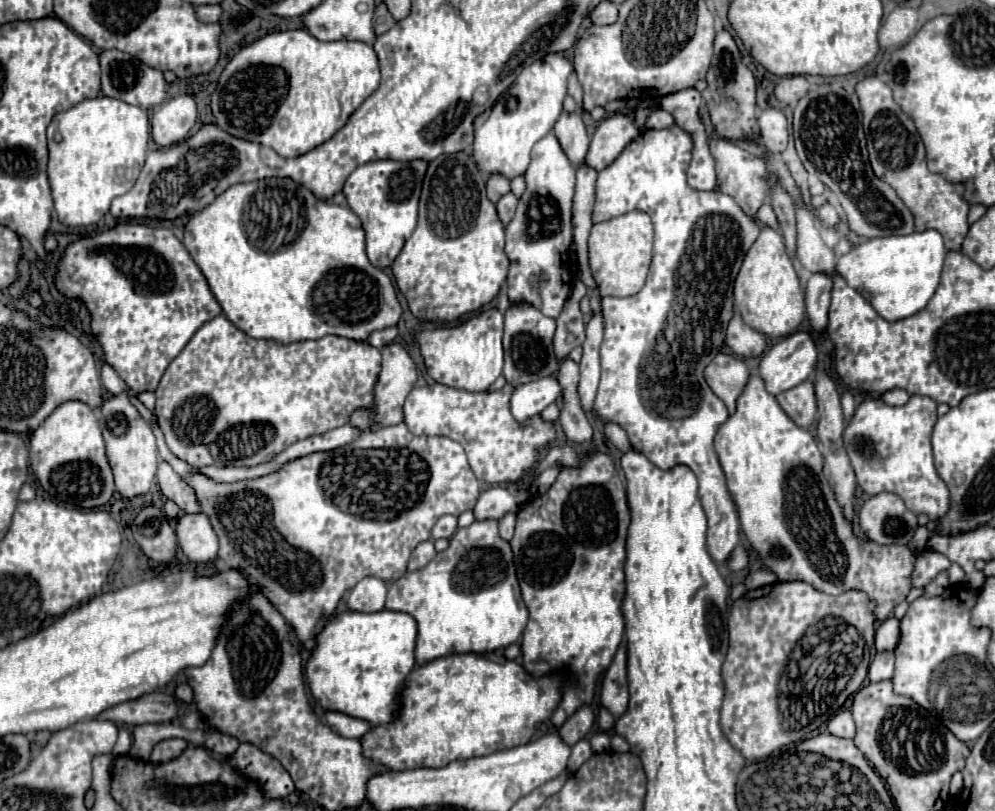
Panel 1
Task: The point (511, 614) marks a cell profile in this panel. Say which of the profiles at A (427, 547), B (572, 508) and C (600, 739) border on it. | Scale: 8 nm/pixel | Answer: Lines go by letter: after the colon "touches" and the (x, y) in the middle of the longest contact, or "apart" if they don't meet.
A: touches (424, 566)
B: touches (520, 589)
C: apart

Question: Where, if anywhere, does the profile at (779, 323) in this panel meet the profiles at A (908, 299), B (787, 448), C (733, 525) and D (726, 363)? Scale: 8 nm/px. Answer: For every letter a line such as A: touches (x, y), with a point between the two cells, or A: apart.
A: apart
B: apart
C: touches (740, 266)
D: apart

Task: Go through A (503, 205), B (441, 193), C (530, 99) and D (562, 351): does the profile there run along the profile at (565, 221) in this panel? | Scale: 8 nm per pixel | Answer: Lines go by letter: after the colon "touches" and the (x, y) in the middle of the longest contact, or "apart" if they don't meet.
A: touches (514, 213)
B: touches (506, 254)
C: touches (531, 151)
D: touches (567, 297)

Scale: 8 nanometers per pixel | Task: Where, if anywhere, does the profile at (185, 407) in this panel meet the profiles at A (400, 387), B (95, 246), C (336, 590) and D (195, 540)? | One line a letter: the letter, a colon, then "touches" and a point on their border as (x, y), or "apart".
A: touches (373, 390)
B: touches (185, 346)
C: touches (167, 444)
D: apart

